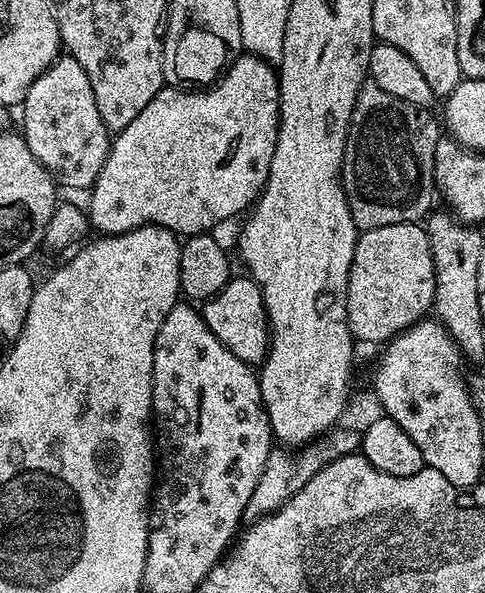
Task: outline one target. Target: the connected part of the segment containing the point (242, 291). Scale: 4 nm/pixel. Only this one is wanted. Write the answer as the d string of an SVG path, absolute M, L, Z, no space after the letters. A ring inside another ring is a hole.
M247 274L233 275L226 286L217 294L203 301L202 315L206 326L234 354L242 363L249 366L263 364L264 357L268 354L268 342L270 333L268 330L268 315L264 309L264 299L260 293L260 287L252 281Z

